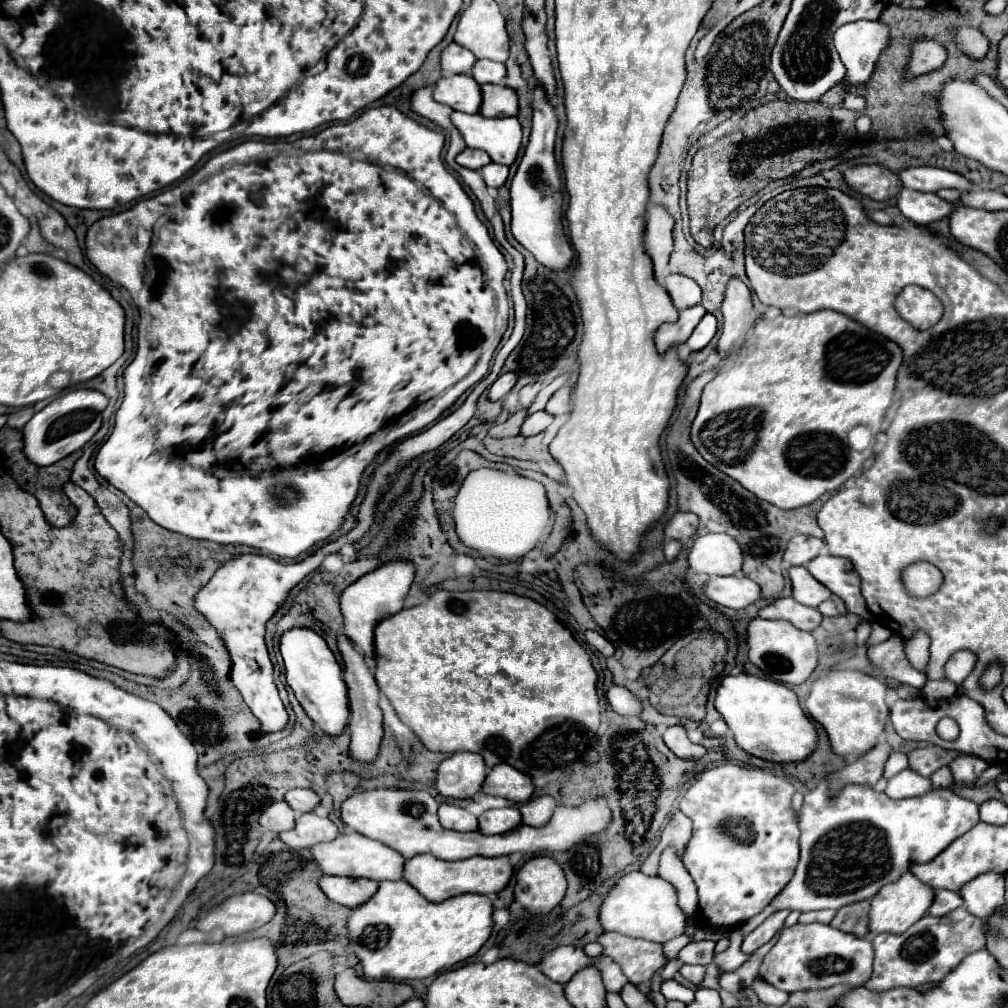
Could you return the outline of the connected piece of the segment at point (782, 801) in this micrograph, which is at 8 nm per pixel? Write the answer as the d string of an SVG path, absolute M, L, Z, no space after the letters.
M724 764L724 766L716 766L716 768L708 768L702 772L700 780L694 782L688 792L682 796L680 800L680 810L694 822L694 830L692 830L692 840L686 848L686 854L682 858L686 870L690 872L690 876L694 878L696 886L698 886L698 908L700 908L700 914L704 916L706 924L708 926L726 926L726 928L736 928L740 926L742 922L746 922L748 918L756 916L758 912L762 912L780 892L782 888L790 882L790 878L794 876L794 870L796 870L796 864L798 864L798 854L800 854L800 848L798 848L798 838L800 838L800 830L798 830L798 820L796 820L796 812L792 810L792 794L794 794L794 786L790 782L786 782L784 778L778 778L778 776L772 776L770 772L764 772L764 770L748 770L744 766L738 766L738 764Z

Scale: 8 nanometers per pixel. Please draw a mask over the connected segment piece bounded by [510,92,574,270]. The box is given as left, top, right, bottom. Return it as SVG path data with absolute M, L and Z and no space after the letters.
M536 92L536 100L532 102L532 134L528 140L528 146L524 150L522 162L516 170L516 176L510 184L510 202L512 202L512 234L514 238L534 254L534 258L538 262L542 262L544 266L548 266L550 270L564 270L570 266L570 260L574 256L572 246L568 244L566 236L564 236L564 228L562 228L562 182L560 182L560 174L556 168L556 158L554 158L554 140L556 140L556 130L558 130L558 118L556 112L550 104L550 100L546 98L544 92Z

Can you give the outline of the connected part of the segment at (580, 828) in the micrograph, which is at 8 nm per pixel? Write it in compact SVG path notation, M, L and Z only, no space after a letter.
M372 790L372 792L358 792L350 796L342 804L342 816L344 824L352 830L378 840L394 850L398 850L406 860L420 856L420 854L432 854L440 860L466 860L472 856L508 856L514 852L522 854L546 854L546 852L566 852L588 838L594 838L598 834L604 834L610 828L612 822L612 810L606 798L590 798L582 802L580 806L568 808L558 806L554 810L552 820L542 828L532 826L518 826L510 832L486 836L482 832L454 832L442 828L438 822L438 802L428 792L406 792L406 790Z

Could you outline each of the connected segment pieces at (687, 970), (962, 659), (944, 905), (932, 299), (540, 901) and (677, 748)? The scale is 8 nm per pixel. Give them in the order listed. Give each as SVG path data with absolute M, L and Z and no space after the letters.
M684 964L680 968L680 974L690 980L692 984L702 984L702 978L704 978L704 966L690 966L690 964Z
M960 650L954 653L944 666L947 678L957 686L970 674L976 663L976 655L969 650Z
M936 890L936 898L934 898L934 904L930 908L930 916L942 916L942 914L950 914L952 910L960 908L964 902L962 902L962 896L958 892L952 892L952 890Z
M906 286L896 300L900 304L900 316L908 320L916 330L934 326L944 312L942 302L930 290L920 286Z
M532 858L516 870L516 902L530 914L550 914L566 896L566 876L552 858Z
M670 726L664 732L664 744L678 756L684 760L698 760L706 754L706 748L700 744L694 744L688 740L684 726Z

